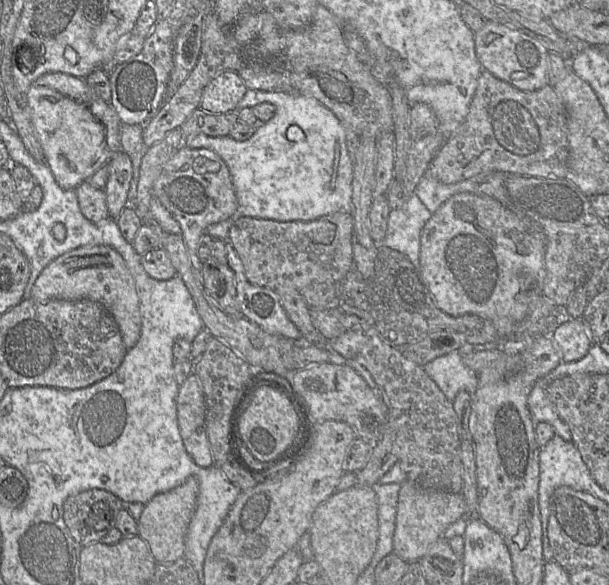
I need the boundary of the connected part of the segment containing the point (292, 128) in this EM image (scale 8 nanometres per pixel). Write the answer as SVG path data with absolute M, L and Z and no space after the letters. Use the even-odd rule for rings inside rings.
M247 89L236 112L245 107L253 108L262 102L276 107L275 115L256 126L254 134L245 141L236 141L230 136L211 137L205 134L189 136L183 145L191 149L208 149L215 152L227 165L238 208L235 214L224 221L210 225L205 234L213 239L228 241L232 224L241 217L270 219L280 222L314 221L337 212L349 212L352 208L353 163L346 145L346 128L337 116L320 101L296 92L262 91Z

